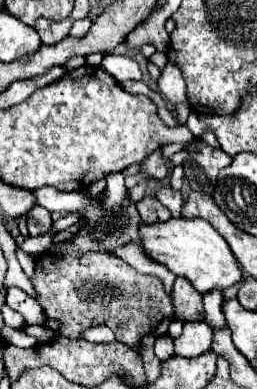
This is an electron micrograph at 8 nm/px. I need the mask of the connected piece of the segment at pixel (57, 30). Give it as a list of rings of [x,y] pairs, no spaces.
[[[41,18],[41,20],[37,22],[35,30],[39,32],[43,44],[53,44],[53,42],[59,42],[61,38],[65,38],[65,36],[69,34],[71,26],[73,26],[73,20],[71,20],[71,18],[65,18],[65,20],[61,20],[61,22],[51,22],[51,20]]]

